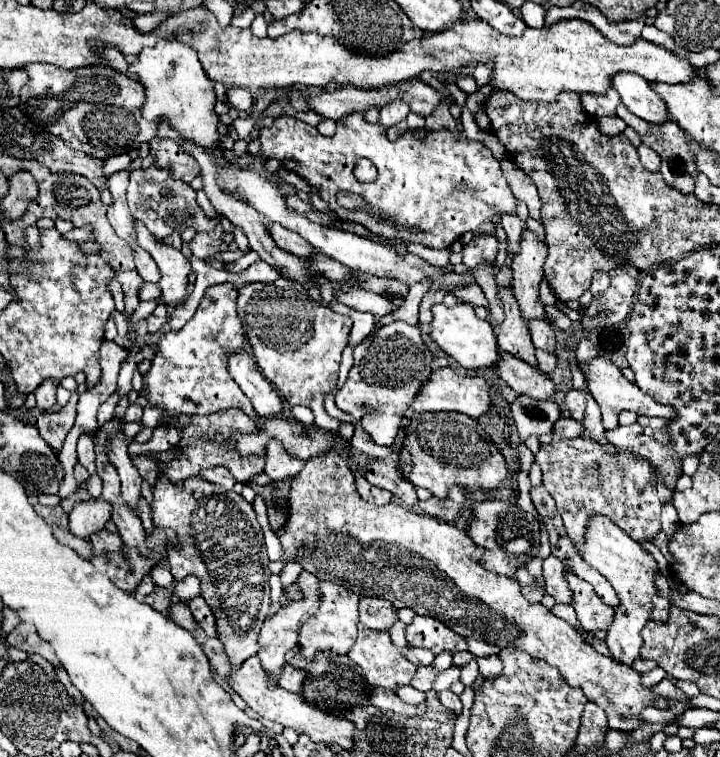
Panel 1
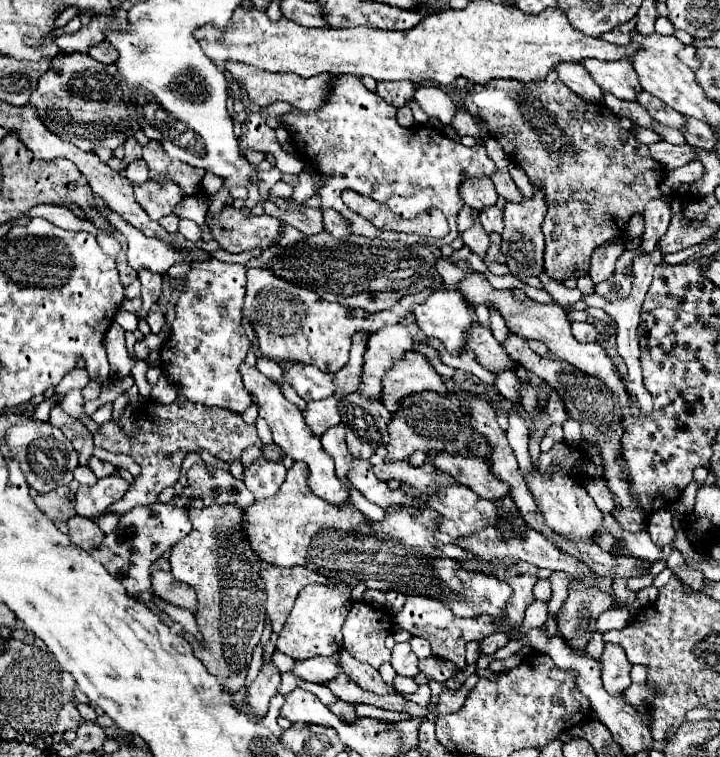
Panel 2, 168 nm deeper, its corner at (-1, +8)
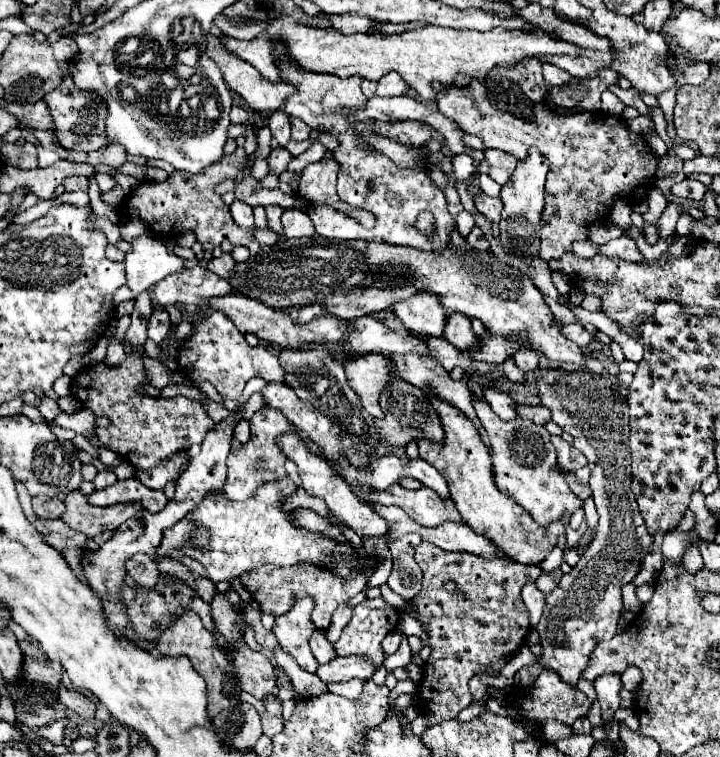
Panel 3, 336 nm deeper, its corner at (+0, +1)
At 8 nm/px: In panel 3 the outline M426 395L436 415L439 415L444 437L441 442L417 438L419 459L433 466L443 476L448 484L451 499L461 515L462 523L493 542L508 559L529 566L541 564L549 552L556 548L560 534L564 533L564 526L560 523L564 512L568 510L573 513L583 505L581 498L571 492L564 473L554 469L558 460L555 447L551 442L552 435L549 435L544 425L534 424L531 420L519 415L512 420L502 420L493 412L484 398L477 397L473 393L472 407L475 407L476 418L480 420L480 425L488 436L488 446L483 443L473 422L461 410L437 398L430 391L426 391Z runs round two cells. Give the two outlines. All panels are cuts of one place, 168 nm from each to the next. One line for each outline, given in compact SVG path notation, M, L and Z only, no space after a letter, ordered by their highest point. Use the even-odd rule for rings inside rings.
M426 391L430 404L439 415L444 437L441 442L428 438L417 438L419 459L433 466L448 484L450 496L462 518L477 534L481 534L499 548L504 556L519 564L537 566L556 548L558 537L564 533L560 521L551 521L548 526L540 526L527 510L516 505L495 487L489 446L483 443L473 422L452 404Z
M475 393L472 394L472 407L475 407L476 418L488 436L495 487L503 495L527 510L540 526L560 521L566 510L573 513L582 507L583 501L571 492L564 473L554 469L558 462L556 451L551 442L552 435L549 435L544 425L534 424L519 415L512 420L502 420L489 403Z

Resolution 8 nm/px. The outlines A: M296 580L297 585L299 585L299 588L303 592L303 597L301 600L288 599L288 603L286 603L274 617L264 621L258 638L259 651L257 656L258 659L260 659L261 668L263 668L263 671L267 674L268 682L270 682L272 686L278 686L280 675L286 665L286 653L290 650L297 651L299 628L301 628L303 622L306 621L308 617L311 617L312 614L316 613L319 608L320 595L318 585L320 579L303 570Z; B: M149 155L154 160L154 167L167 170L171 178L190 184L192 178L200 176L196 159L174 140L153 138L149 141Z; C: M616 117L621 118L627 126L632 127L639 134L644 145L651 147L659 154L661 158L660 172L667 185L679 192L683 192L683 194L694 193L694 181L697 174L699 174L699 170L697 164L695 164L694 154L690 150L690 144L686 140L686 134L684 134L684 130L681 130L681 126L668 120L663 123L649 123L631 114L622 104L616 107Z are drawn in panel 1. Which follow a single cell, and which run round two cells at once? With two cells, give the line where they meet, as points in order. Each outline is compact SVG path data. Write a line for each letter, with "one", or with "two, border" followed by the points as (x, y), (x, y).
A: one
B: one
C: one

